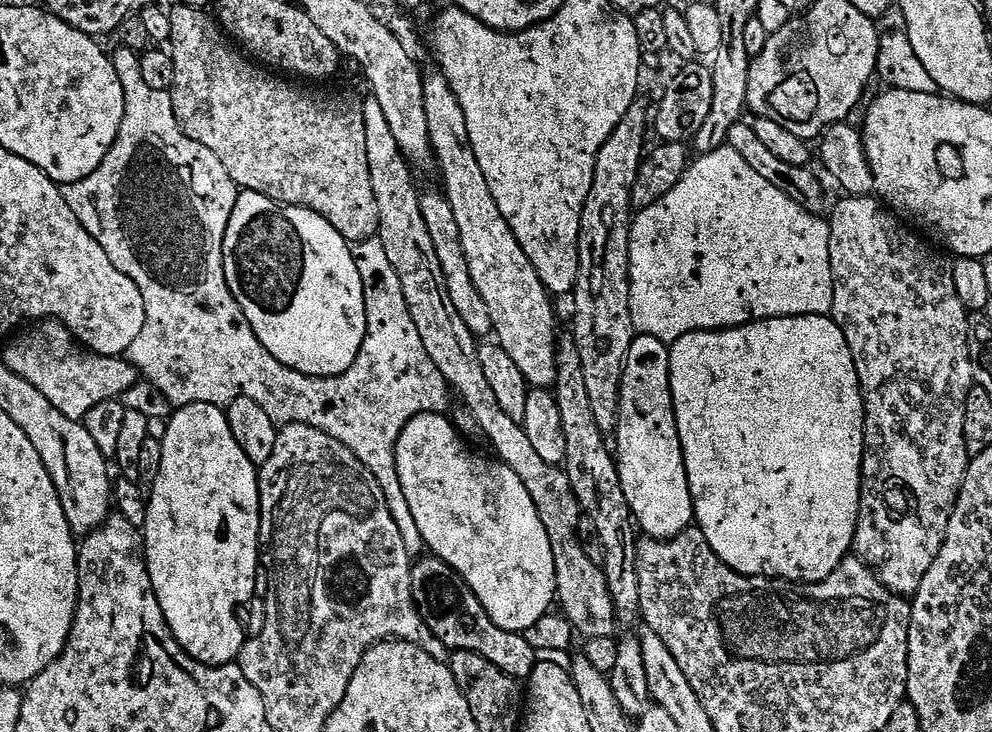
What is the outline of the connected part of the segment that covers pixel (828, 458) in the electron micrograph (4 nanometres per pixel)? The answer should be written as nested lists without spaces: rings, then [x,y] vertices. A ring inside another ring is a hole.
[[[779,316],[769,320],[755,320],[753,324],[742,324],[739,328],[721,328],[710,332],[691,332],[682,338],[678,338],[668,349],[670,354],[670,390],[672,391],[672,412],[676,415],[676,429],[678,430],[678,440],[682,453],[682,463],[686,470],[686,478],[690,486],[692,495],[692,511],[694,520],[702,530],[706,542],[718,554],[718,558],[726,566],[730,566],[738,574],[743,576],[766,576],[778,580],[791,580],[794,584],[816,584],[824,580],[834,571],[844,557],[853,551],[856,539],[856,522],[860,518],[860,482],[862,479],[862,469],[864,466],[864,421],[861,419],[860,399],[855,395],[855,381],[851,373],[851,361],[848,360],[848,352],[844,346],[843,337],[840,336],[841,330],[834,326],[829,317],[826,316]],[[838,379],[844,379],[845,389],[840,396],[840,384]]]

